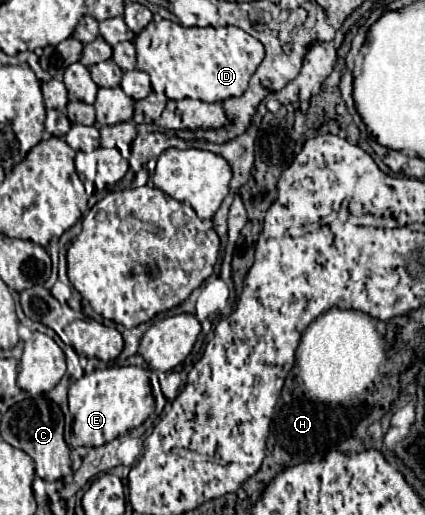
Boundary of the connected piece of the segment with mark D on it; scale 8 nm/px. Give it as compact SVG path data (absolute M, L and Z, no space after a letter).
M166 19L146 25L134 45L138 69L150 75L152 89L176 101L188 97L214 103L240 97L264 57L264 45L238 27L182 27Z

